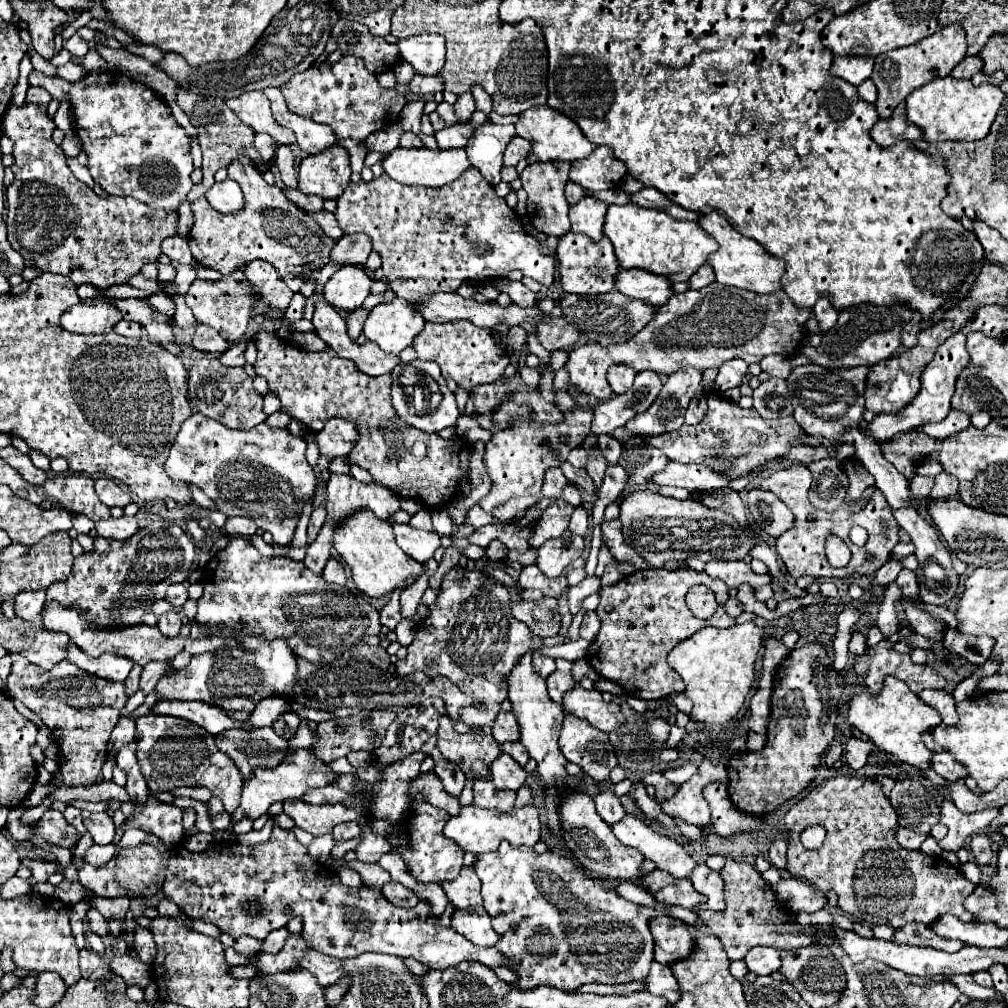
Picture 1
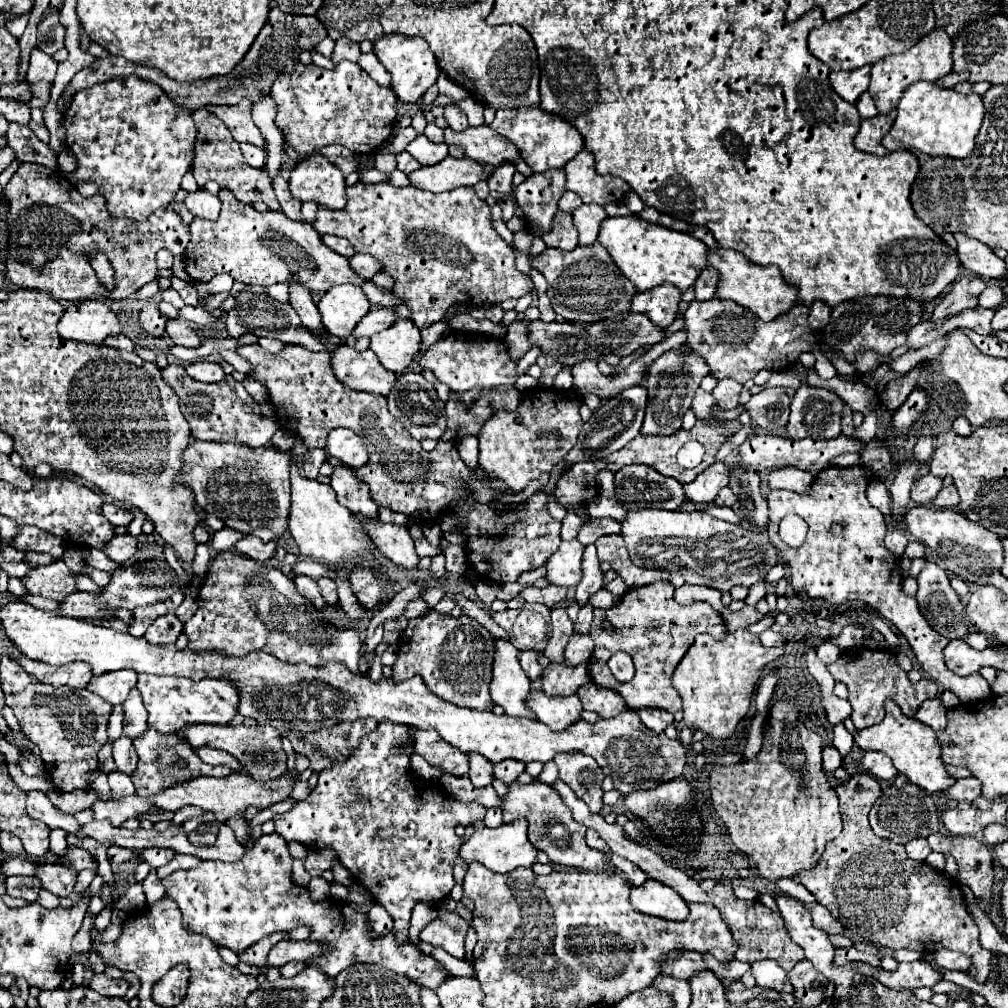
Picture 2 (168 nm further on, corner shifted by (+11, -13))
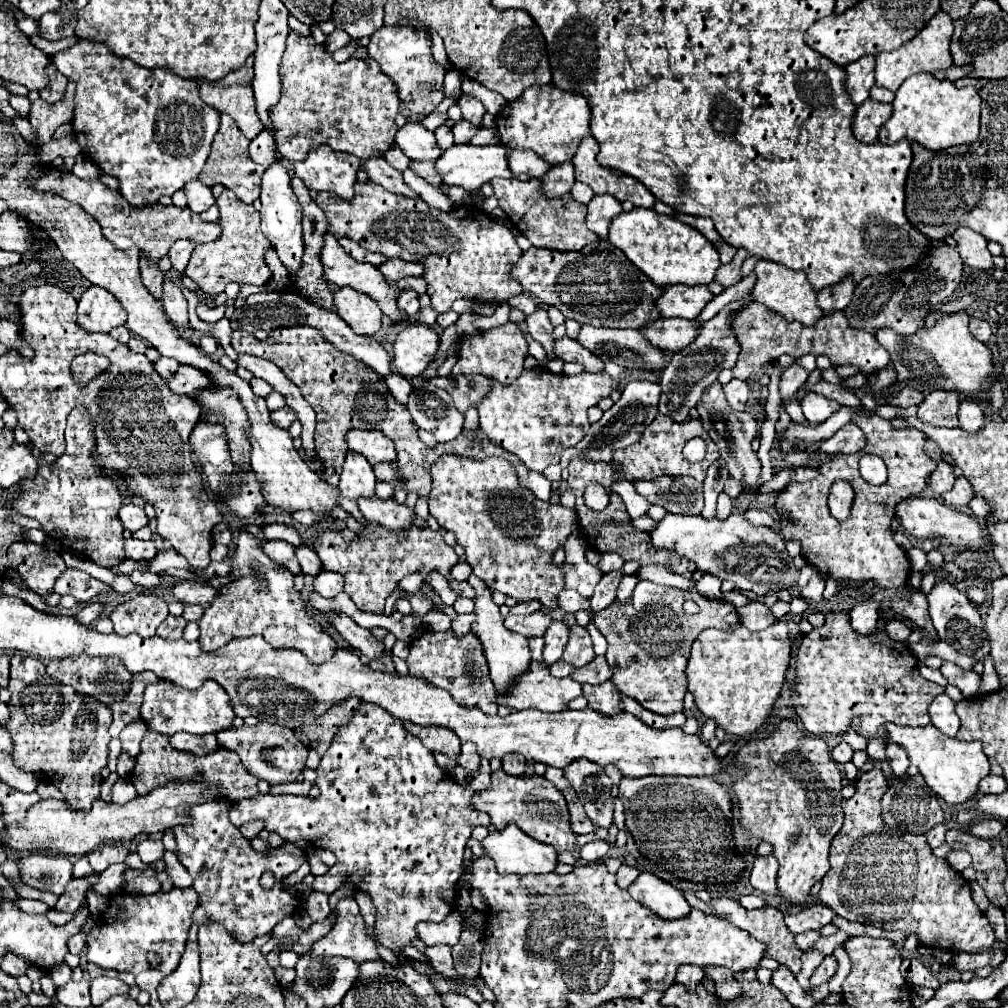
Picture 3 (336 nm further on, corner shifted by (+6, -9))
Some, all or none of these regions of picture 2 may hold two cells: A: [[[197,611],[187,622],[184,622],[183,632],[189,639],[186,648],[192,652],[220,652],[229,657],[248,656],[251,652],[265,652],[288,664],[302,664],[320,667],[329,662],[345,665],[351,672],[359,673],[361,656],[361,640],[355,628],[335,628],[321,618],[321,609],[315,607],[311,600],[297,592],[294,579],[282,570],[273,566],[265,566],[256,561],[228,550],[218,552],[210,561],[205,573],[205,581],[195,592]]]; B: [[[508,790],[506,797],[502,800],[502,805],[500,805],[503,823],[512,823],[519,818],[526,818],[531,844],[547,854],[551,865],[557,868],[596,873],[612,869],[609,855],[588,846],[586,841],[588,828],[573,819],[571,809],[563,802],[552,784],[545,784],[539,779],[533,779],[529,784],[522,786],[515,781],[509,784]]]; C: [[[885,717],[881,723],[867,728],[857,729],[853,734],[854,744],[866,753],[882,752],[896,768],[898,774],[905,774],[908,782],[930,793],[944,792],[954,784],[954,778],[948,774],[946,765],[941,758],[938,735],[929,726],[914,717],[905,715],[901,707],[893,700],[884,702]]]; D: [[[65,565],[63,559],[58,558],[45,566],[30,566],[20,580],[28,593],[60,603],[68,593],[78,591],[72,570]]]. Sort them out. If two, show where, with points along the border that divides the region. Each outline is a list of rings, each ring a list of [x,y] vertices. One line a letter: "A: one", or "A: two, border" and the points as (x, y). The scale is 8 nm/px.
A: one
B: one
C: one
D: one

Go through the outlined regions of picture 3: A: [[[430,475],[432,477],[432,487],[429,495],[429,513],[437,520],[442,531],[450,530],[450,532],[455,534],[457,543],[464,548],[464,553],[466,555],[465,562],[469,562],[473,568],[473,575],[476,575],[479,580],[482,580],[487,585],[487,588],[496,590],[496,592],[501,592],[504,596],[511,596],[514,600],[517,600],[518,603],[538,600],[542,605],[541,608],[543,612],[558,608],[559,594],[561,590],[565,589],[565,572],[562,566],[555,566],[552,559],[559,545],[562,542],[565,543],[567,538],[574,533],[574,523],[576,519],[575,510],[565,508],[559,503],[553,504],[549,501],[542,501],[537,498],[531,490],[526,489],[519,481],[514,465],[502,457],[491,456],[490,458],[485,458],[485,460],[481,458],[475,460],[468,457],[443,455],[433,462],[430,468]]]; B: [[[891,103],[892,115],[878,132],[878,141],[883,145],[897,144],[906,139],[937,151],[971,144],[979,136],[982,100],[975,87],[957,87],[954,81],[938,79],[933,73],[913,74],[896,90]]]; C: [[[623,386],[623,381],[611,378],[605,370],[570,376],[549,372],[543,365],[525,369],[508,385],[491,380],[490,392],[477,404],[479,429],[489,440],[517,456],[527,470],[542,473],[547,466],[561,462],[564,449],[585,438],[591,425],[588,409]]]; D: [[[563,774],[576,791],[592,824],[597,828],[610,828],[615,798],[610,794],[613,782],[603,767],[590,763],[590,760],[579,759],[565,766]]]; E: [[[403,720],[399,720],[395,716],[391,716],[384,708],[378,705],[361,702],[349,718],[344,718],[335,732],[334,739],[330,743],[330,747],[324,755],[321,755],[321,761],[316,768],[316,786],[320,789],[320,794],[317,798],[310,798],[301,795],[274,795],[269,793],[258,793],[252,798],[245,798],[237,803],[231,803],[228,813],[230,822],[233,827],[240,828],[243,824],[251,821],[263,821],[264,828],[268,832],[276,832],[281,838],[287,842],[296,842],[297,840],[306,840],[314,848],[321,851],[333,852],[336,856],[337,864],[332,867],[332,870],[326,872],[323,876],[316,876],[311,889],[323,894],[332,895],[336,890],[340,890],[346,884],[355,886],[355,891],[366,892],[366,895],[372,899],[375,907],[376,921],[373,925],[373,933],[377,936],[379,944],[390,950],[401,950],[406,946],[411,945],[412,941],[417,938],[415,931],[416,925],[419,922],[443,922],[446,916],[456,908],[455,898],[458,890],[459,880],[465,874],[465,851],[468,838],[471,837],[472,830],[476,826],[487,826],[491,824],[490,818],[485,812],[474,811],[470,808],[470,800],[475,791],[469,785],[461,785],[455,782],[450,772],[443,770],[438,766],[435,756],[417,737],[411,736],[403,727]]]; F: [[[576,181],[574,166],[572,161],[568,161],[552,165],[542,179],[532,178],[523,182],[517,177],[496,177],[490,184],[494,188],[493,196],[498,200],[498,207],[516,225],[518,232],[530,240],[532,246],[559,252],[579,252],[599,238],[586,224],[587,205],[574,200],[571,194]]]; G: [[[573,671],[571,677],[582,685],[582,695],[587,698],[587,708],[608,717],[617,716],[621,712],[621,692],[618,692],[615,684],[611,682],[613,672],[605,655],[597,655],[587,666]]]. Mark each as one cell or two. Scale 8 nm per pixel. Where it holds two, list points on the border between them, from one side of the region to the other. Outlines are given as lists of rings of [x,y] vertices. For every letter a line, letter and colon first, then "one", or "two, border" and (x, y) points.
A: one
B: one
C: one
D: one
E: one
F: two, border (541, 179), (542, 191), (547, 196), (557, 196), (566, 192), (570, 193)
G: two, border (610, 681), (595, 684), (580, 684)

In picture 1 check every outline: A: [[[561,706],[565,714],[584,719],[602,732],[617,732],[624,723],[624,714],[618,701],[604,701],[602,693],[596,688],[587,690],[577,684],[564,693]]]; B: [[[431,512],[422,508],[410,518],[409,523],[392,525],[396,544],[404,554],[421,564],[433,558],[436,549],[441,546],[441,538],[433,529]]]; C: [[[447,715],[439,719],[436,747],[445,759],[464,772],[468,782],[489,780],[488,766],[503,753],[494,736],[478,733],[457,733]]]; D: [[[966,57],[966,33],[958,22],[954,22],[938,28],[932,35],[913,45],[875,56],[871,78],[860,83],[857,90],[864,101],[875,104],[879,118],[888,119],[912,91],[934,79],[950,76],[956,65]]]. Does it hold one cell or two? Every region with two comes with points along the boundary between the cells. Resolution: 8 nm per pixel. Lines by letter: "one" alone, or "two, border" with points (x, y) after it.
A: one
B: two, border (408, 524), (421, 529), (433, 532)
C: one
D: two, border (871, 78), (877, 91), (875, 104)

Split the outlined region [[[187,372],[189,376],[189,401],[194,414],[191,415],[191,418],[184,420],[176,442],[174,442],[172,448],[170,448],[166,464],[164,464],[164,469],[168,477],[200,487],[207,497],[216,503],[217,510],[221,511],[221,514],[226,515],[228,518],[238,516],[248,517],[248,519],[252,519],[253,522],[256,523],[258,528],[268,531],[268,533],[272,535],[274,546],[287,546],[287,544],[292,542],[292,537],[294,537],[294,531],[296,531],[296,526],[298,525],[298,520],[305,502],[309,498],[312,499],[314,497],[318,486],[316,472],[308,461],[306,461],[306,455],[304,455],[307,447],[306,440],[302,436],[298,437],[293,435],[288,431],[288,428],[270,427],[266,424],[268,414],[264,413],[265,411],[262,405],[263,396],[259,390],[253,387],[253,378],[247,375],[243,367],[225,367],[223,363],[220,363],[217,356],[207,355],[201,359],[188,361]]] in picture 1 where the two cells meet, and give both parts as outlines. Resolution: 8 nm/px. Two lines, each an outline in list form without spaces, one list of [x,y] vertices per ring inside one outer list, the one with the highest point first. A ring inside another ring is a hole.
[[[207,355],[188,361],[187,372],[189,401],[194,413],[200,413],[219,421],[225,427],[237,430],[252,429],[268,419],[262,405],[263,396],[253,387],[253,378],[247,375],[243,367],[225,367],[217,356]]]
[[[195,412],[184,420],[176,442],[170,448],[164,469],[168,477],[200,487],[221,514],[229,517],[248,517],[258,528],[272,535],[274,546],[292,542],[302,508],[316,493],[318,481],[314,468],[306,461],[306,440],[288,431],[288,428],[270,427],[261,423],[248,430],[230,429],[205,415]]]

